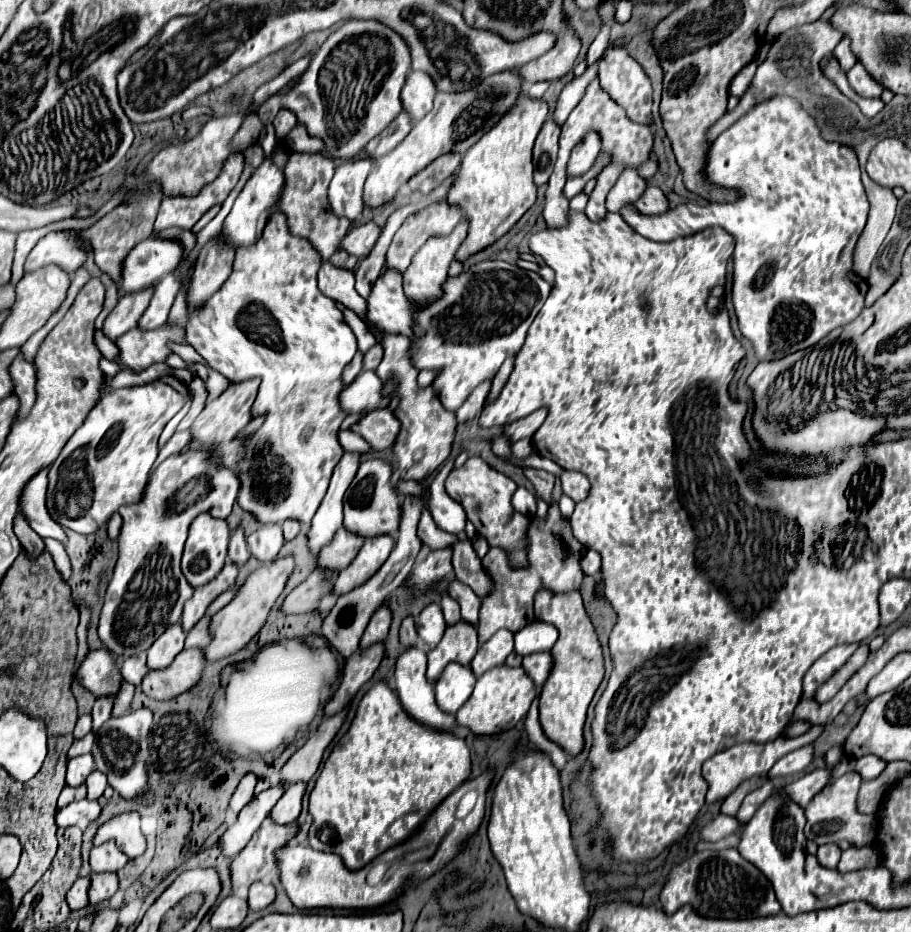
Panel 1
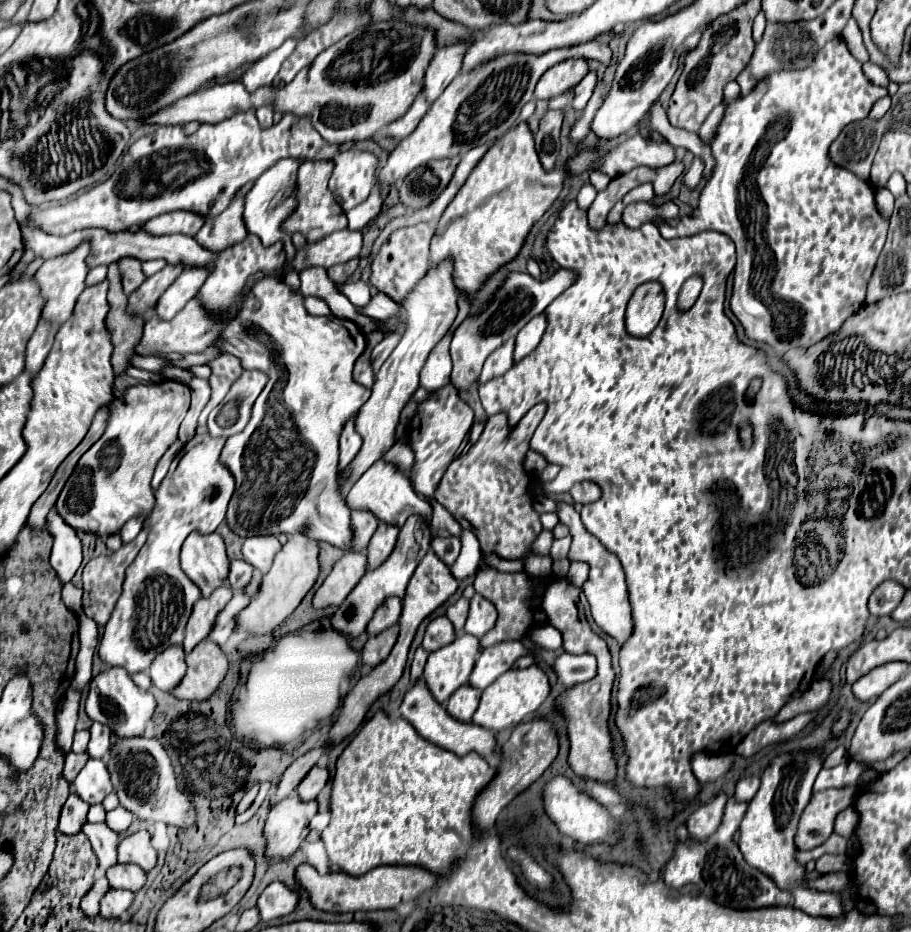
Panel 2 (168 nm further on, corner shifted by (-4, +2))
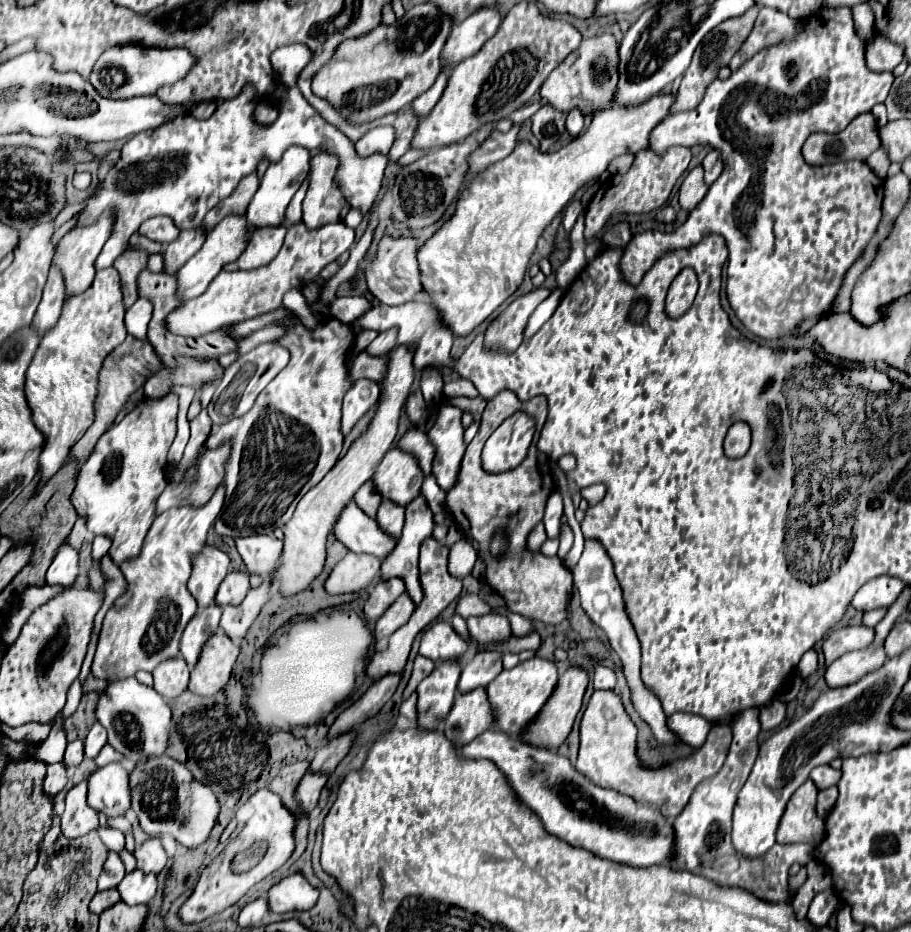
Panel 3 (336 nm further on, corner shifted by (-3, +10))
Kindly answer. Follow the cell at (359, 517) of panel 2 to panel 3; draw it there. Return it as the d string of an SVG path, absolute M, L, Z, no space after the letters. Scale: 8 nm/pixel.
M365 482L365 484L355 492L353 500L355 500L355 504L357 504L367 516L375 518L377 508L379 508L379 504L381 504L381 496L375 492L375 488L373 488L371 482Z

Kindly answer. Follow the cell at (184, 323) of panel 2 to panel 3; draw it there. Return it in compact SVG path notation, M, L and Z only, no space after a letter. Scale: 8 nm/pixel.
M303 222L297 226L291 226L291 228L287 228L283 248L273 262L269 262L261 268L255 268L255 270L219 272L201 296L189 300L189 302L177 306L173 312L169 312L169 316L165 320L165 328L167 328L167 332L179 334L179 336L205 336L209 332L221 330L227 324L235 324L235 322L241 322L247 318L261 316L265 312L273 312L281 306L285 292L289 292L291 288L301 288L301 286L309 284L309 280L317 278L319 272L329 262L333 262L345 250L349 250L353 240L355 240L355 232L349 226L345 226L343 222L325 224L317 230L305 230Z

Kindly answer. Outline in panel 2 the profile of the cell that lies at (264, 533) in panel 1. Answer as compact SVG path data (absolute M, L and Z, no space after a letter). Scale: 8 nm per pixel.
M252 536L246 538L246 542L242 544L242 554L248 564L260 570L260 574L266 574L280 548L282 544L278 542L276 536Z

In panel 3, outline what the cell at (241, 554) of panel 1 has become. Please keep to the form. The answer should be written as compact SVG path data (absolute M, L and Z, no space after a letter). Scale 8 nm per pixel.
M231 570L225 580L219 586L219 592L215 596L219 606L227 606L227 604L239 604L247 590L249 590L249 572L239 572L239 570Z

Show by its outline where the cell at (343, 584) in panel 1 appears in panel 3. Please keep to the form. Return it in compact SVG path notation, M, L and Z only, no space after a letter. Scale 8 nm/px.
M383 500L381 506L379 506L379 512L377 512L377 522L381 526L381 530L393 538L401 536L401 528L403 528L403 508L389 502L389 500Z

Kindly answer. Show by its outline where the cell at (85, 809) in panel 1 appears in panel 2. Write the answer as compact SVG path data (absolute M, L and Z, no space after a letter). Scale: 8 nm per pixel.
M86 822L86 826L84 826L82 832L86 832L86 836L90 838L92 850L96 854L96 858L98 858L100 874L104 874L106 868L110 868L110 866L114 866L118 862L116 860L116 856L118 856L116 848L118 848L120 836L116 832L112 832L104 822L102 824L90 824L90 822Z

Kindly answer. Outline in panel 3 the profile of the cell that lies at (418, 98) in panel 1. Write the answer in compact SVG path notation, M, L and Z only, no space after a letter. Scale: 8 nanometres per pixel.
M481 8L461 24L453 26L453 32L449 34L441 52L443 70L455 68L459 62L473 56L497 32L499 24L501 14L497 8Z

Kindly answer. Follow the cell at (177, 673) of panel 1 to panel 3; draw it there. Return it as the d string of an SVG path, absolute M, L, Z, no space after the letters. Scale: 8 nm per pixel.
M215 632L203 644L199 660L191 670L187 690L197 696L217 694L227 684L237 656L239 646L233 640L229 640L225 632Z

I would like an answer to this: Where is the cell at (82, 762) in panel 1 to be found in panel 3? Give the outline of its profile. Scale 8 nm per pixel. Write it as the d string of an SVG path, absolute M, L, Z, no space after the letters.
M107 764L87 776L87 802L91 808L101 810L105 816L119 816L129 810L127 770L119 764Z

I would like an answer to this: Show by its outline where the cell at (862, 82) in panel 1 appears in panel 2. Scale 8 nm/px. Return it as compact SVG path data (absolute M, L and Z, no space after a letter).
M866 62L864 64L864 74L866 74L866 78L870 82L874 82L878 86L888 86L888 82L890 82L886 70L882 66L878 66L878 64L872 64L872 62Z

